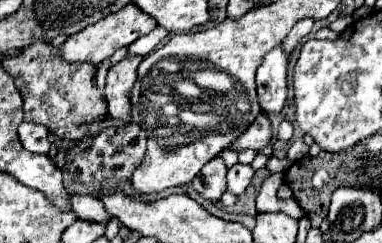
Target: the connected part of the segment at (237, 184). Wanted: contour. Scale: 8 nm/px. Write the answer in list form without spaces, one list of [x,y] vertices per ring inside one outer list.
[[[238,162],[228,170],[228,192],[240,196],[252,182],[252,176],[254,176],[254,168]]]

